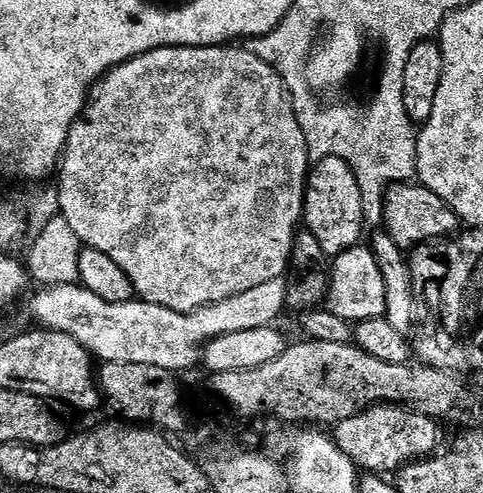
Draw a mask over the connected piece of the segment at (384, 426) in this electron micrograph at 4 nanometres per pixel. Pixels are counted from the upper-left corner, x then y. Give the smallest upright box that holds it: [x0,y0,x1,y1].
[333,403,440,475]

